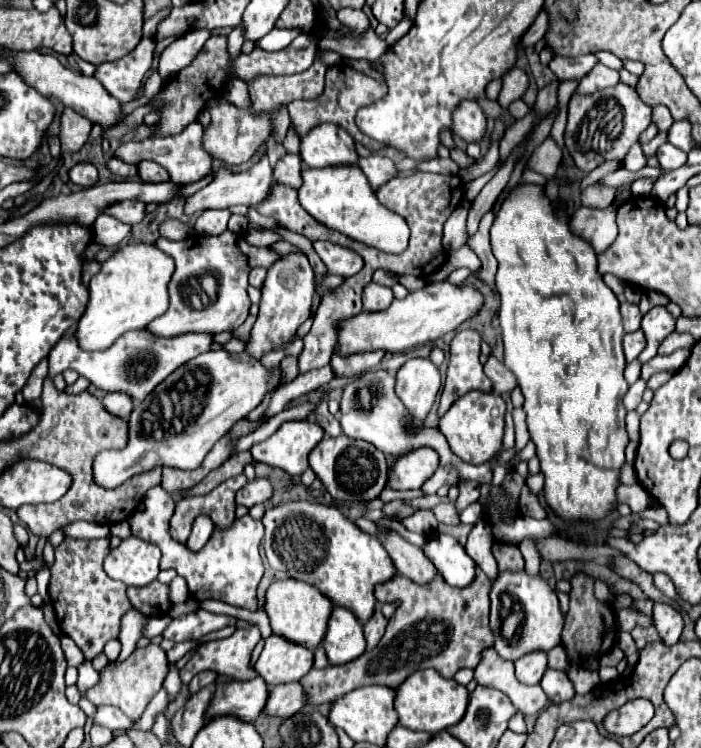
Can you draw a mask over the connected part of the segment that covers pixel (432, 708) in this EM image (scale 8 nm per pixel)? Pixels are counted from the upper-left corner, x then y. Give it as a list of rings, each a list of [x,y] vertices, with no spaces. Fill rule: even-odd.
[[[430,668],[424,672],[414,672],[396,688],[396,712],[400,716],[400,724],[416,730],[416,732],[442,732],[448,726],[458,724],[464,718],[464,710],[468,706],[468,690],[456,680],[446,680],[438,672]]]

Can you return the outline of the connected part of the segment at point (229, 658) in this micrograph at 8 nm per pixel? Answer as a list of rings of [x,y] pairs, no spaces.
[[[252,626],[246,630],[236,630],[228,638],[202,644],[198,652],[190,658],[190,662],[180,670],[182,682],[188,684],[192,676],[202,670],[214,670],[234,680],[254,680],[258,672],[250,664],[250,660],[258,640],[260,630],[258,626]]]

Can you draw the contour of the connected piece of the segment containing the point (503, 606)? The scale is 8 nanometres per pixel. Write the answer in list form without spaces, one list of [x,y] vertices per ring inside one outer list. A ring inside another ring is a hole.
[[[500,572],[490,592],[490,628],[494,634],[494,646],[500,656],[516,662],[524,654],[542,650],[548,652],[562,642],[564,614],[556,592],[540,578],[532,578],[526,572]]]

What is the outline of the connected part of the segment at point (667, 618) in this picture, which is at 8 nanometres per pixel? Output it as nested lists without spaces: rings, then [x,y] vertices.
[[[656,602],[654,604],[654,626],[656,626],[662,642],[666,646],[674,646],[680,640],[684,622],[682,622],[682,616],[678,610],[674,610],[668,604]]]

